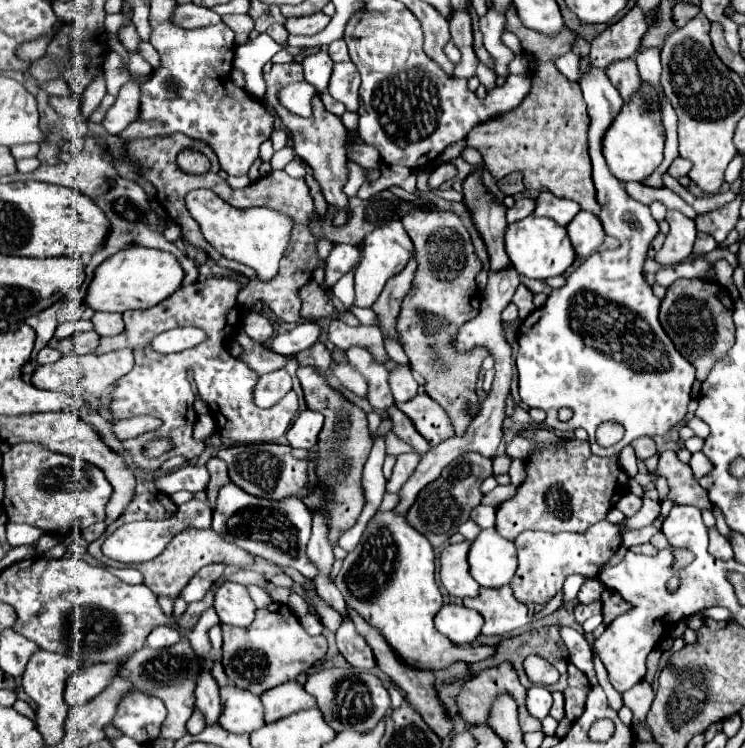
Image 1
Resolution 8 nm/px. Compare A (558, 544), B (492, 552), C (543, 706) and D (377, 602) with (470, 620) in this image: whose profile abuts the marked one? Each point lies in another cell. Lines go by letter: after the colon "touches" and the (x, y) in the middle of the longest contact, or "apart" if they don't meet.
A: apart
B: apart
C: apart
D: touches (442, 633)

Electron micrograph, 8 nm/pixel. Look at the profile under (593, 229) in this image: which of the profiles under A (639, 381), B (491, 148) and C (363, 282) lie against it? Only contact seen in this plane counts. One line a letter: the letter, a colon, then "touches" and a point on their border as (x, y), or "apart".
A: touches (602, 224)
B: touches (589, 211)
C: apart

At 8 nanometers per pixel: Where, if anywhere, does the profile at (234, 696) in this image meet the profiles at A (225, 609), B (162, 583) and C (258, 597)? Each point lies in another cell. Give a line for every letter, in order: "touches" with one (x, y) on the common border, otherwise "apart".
A: apart
B: apart
C: apart

